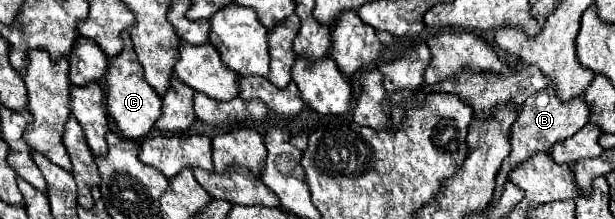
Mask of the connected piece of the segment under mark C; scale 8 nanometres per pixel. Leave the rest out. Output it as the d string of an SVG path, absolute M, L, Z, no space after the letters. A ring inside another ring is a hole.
M129 31L123 33L123 53L119 57L111 57L111 67L105 77L105 89L107 89L107 109L111 117L115 119L117 127L121 129L123 137L129 141L143 141L151 135L155 121L161 117L161 97L151 89L151 85L143 77L143 67L135 55L133 41Z

